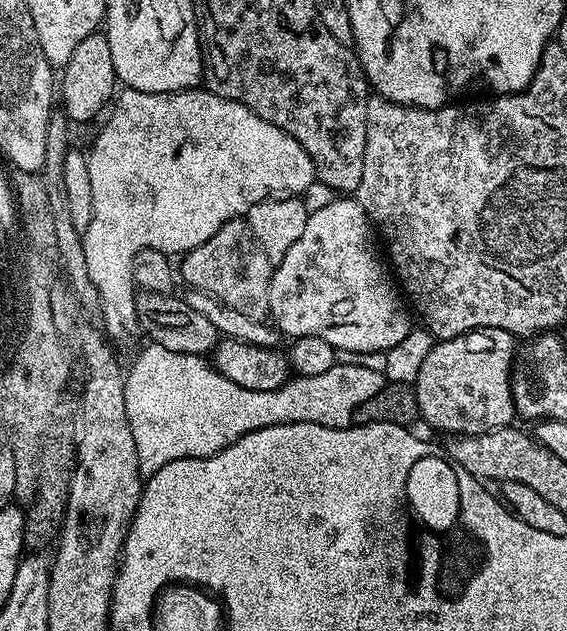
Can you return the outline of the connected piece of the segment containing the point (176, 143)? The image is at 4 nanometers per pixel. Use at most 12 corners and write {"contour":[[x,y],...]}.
{"contour":[[212,91],[118,92],[81,234],[112,340],[141,249],[205,245],[315,166]]}

